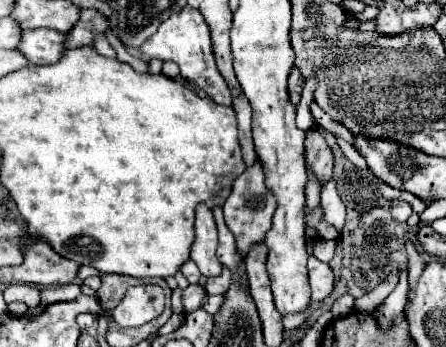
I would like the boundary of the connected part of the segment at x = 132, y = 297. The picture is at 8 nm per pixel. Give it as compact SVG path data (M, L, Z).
M155 283L137 285L137 287L129 287L121 303L107 313L113 315L119 327L141 327L143 323L149 323L151 319L161 315L163 301L165 295L159 285Z

